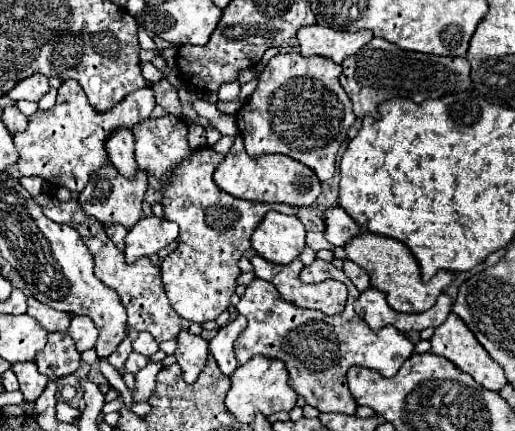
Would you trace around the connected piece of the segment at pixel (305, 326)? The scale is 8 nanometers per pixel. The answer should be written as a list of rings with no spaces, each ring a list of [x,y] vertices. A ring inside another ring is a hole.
[[[314,260],[302,270],[302,282],[318,284],[324,280],[340,280],[348,286],[346,308],[336,316],[326,316],[320,310],[316,312],[302,306],[292,306],[290,302],[284,302],[284,298],[280,298],[278,290],[270,282],[254,278],[236,304],[238,312],[248,318],[248,326],[238,336],[234,352],[240,364],[246,364],[252,356],[258,354],[286,362],[290,384],[296,388],[298,396],[306,398],[310,406],[318,408],[320,412],[354,414],[356,400],[348,390],[348,368],[364,366],[378,370],[382,376],[394,376],[402,362],[414,352],[414,344],[394,326],[386,326],[382,328],[382,332],[376,332],[354,314],[352,304],[360,292],[352,286],[344,270],[338,270],[324,260]]]

